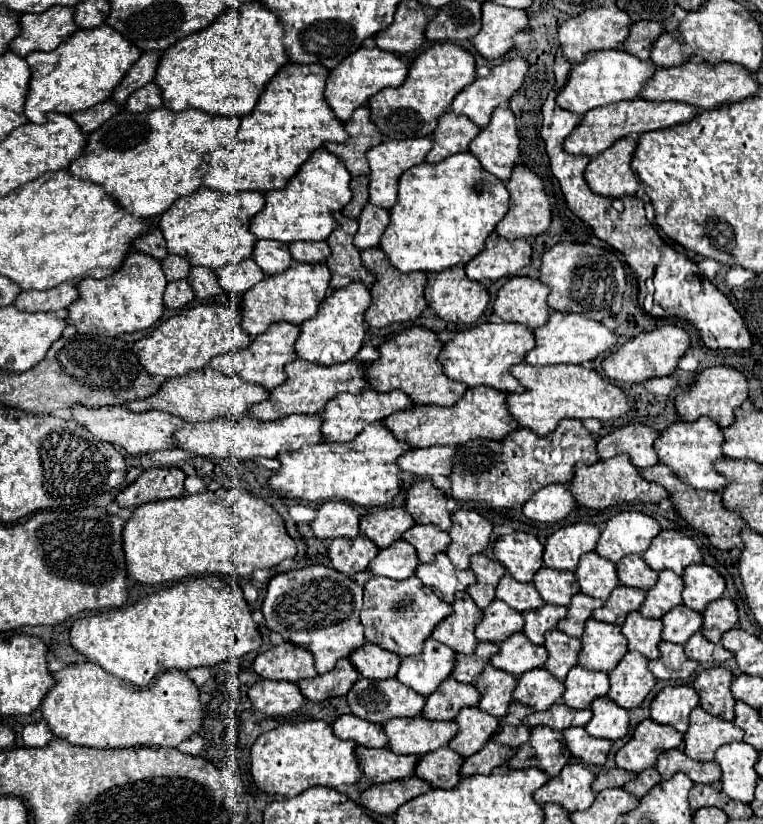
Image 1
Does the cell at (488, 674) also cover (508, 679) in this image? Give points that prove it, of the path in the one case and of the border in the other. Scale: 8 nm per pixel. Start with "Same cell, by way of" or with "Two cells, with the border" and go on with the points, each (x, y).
Same cell, by way of (498, 675)

